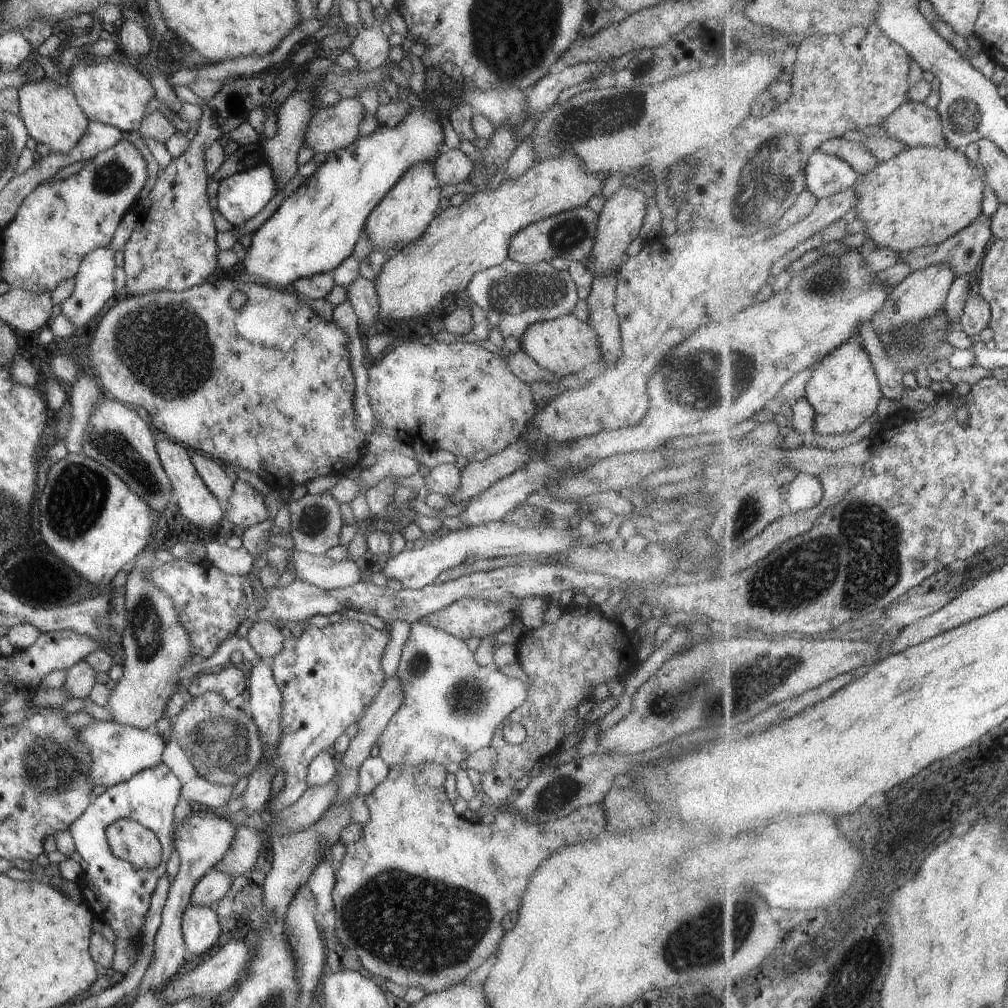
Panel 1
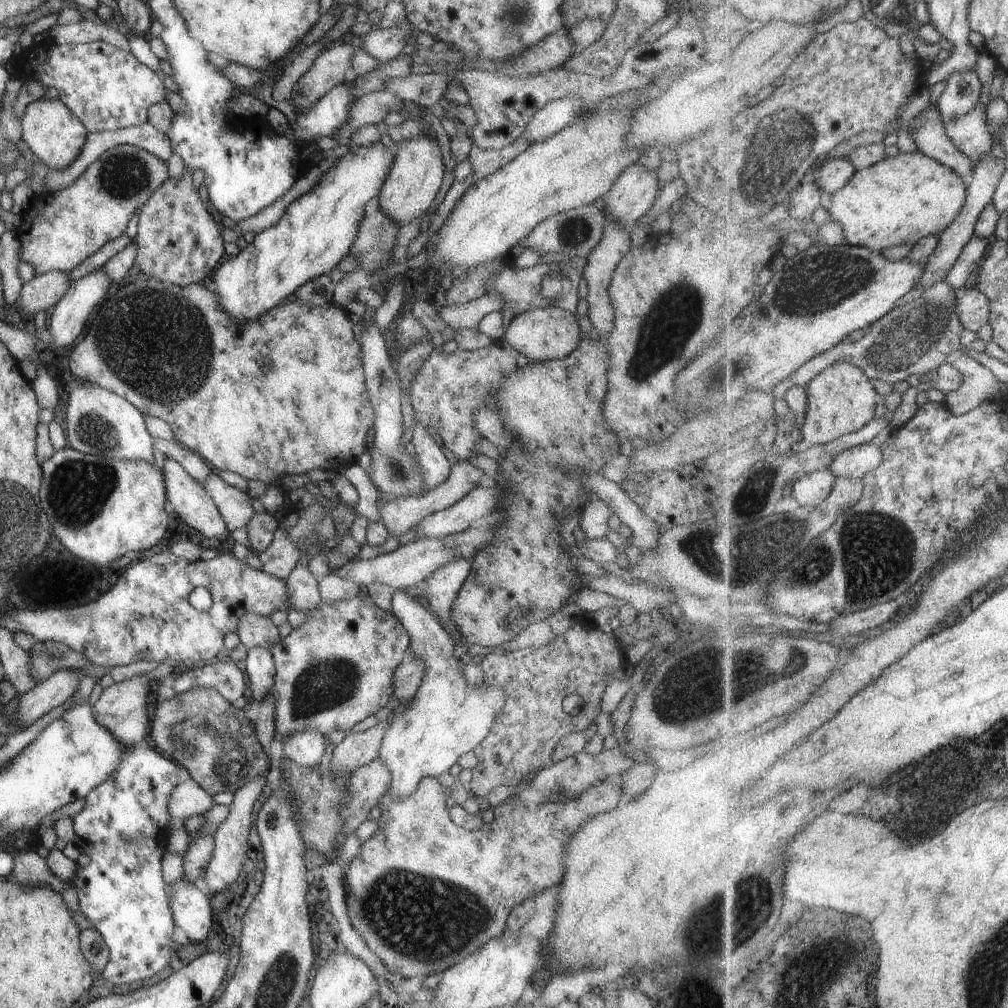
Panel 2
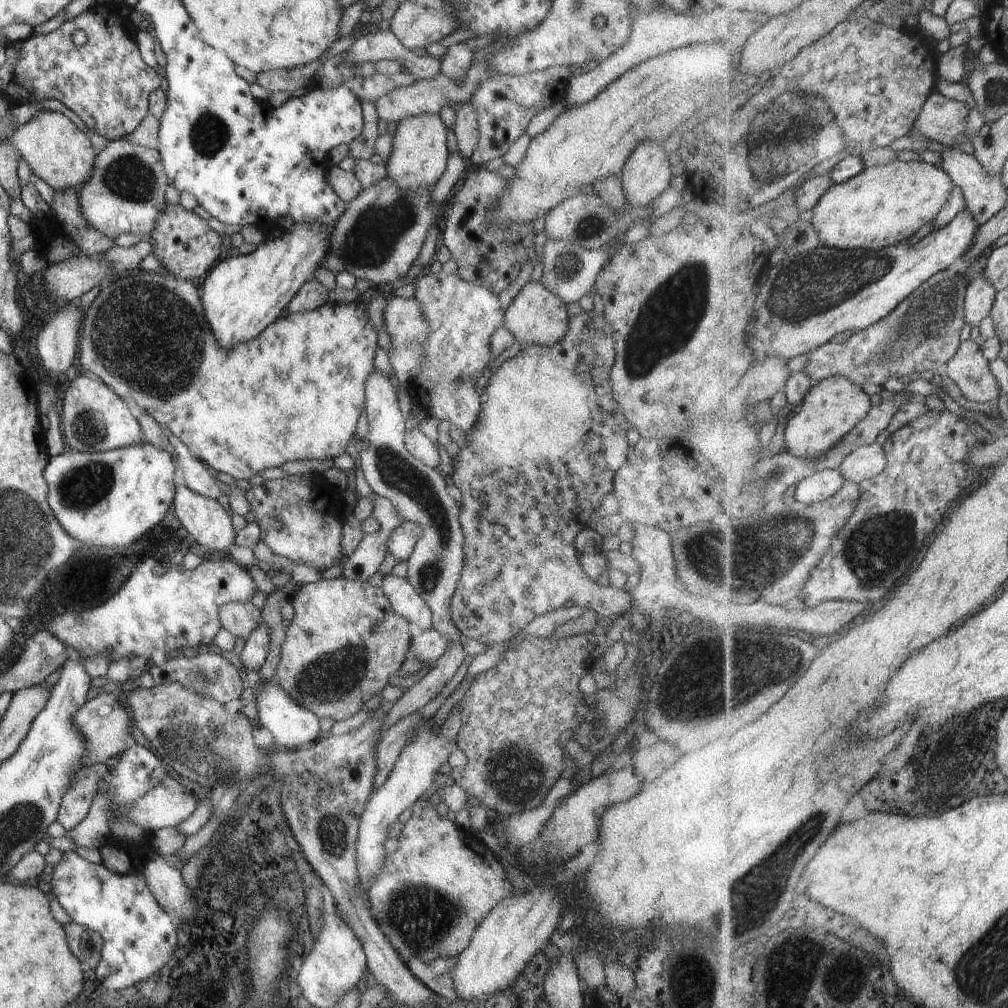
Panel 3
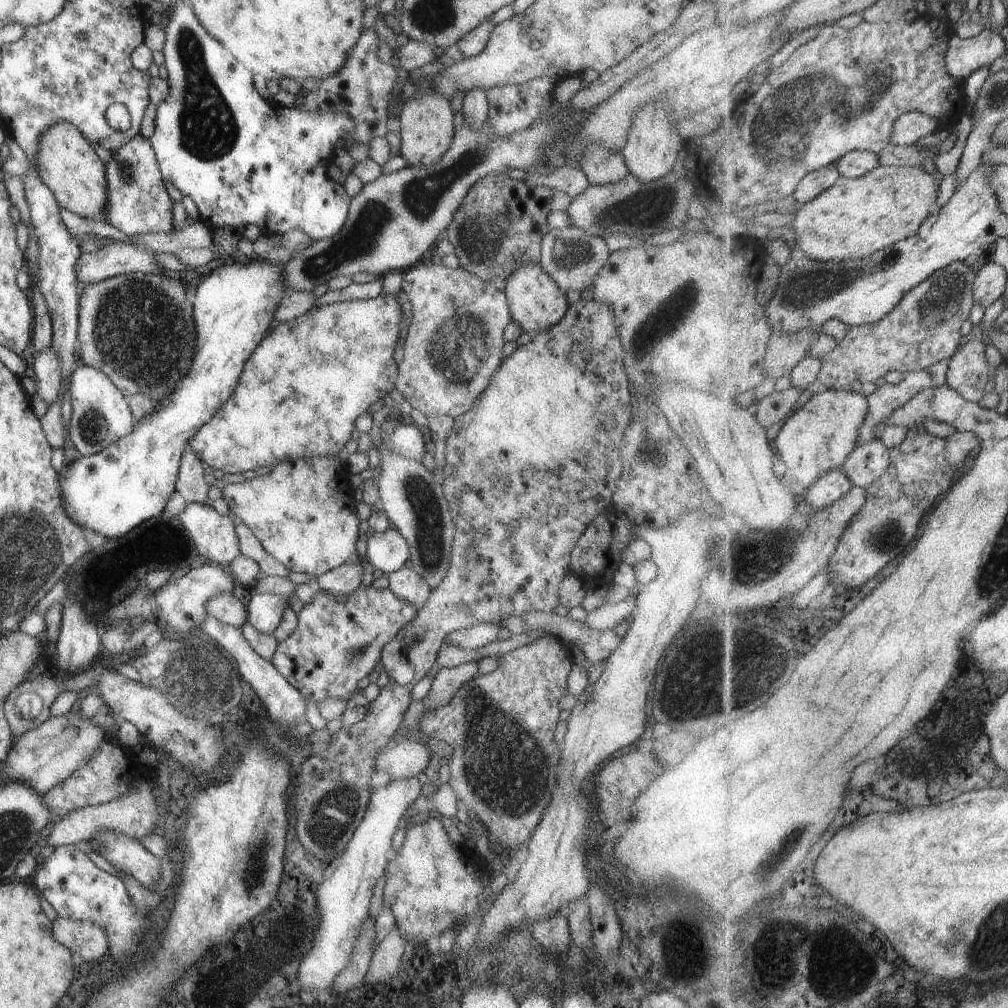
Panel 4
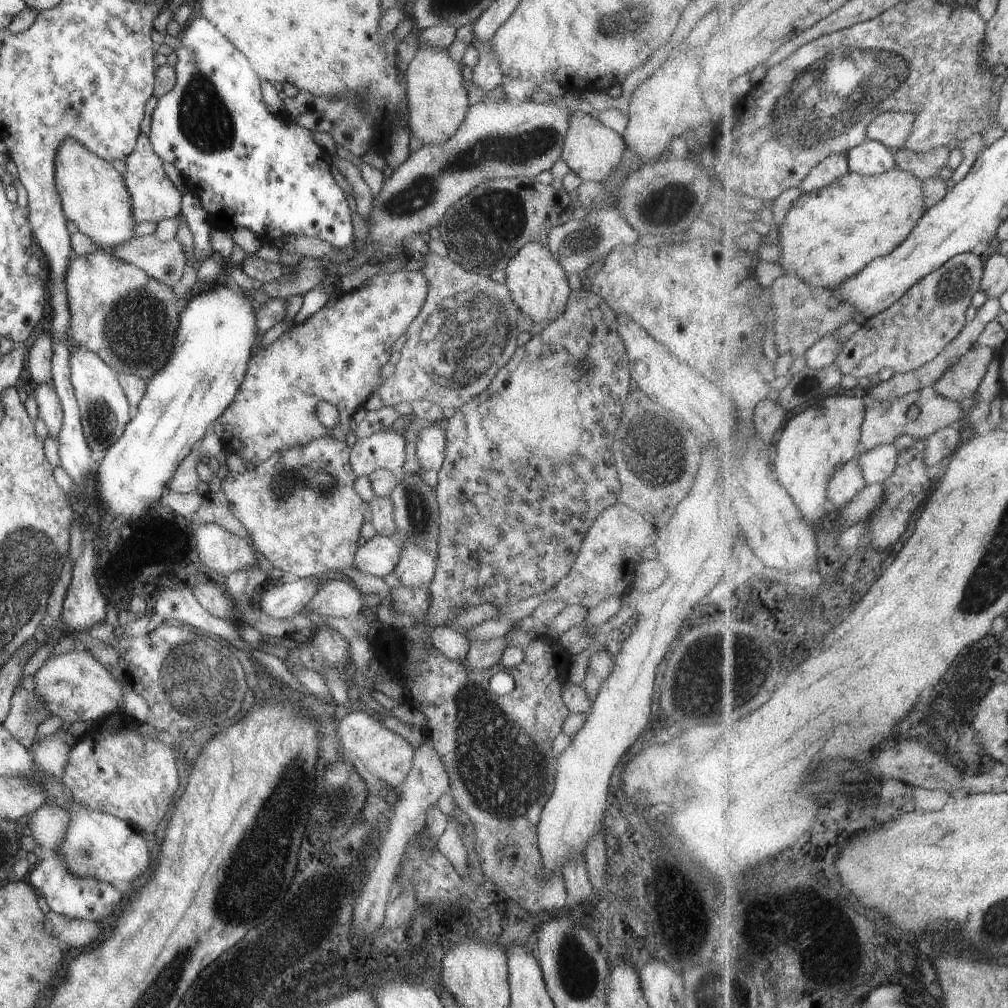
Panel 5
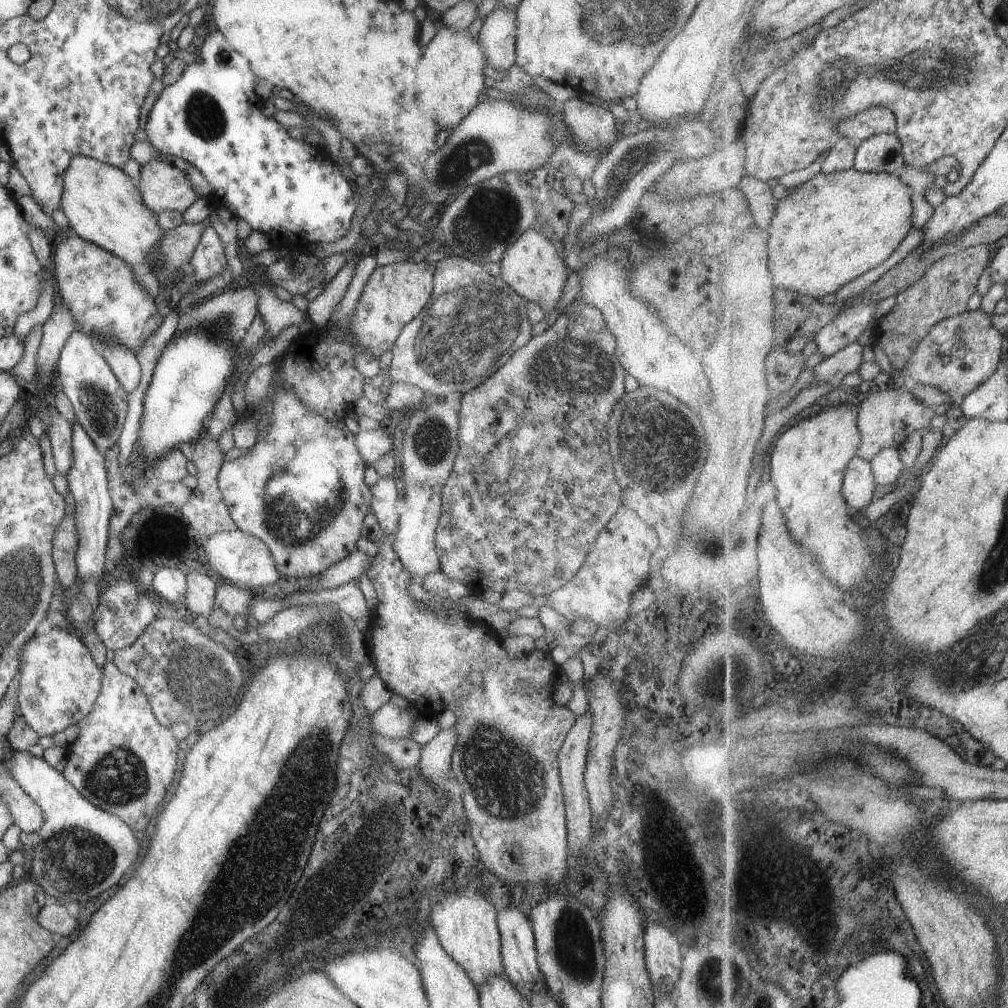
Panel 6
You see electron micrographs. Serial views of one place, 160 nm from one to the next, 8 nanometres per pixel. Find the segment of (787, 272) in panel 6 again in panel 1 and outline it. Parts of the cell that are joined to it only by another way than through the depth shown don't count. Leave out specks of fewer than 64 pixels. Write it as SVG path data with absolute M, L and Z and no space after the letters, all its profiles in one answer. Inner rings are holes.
M952 145L944 147L910 147L891 160L879 163L857 184L859 200L854 209L857 218L867 223L865 232L875 246L889 247L899 254L921 247L935 246L971 226L984 212L986 178L976 164Z

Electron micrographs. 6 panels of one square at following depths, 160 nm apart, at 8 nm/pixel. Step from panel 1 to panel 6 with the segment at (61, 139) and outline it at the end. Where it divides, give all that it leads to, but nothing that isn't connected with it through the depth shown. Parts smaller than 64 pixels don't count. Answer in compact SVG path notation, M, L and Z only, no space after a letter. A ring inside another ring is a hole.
M73 156L69 168L63 176L63 192L59 204L61 212L68 219L68 232L83 240L96 244L109 254L118 256L124 263L145 265L150 268L148 252L156 245L165 232L159 230L156 222L157 213L143 204L137 186L119 167L113 167L85 156Z

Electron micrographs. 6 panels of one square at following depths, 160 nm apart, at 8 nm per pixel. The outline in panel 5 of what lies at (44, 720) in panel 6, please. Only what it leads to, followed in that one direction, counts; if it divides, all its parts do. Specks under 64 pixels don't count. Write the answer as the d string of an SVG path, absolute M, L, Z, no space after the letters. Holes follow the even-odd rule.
M79 645L70 652L47 658L25 684L38 694L39 702L43 702L42 706L47 705L52 716L71 723L80 720L93 721L94 718L106 716L123 707L121 686L97 659Z

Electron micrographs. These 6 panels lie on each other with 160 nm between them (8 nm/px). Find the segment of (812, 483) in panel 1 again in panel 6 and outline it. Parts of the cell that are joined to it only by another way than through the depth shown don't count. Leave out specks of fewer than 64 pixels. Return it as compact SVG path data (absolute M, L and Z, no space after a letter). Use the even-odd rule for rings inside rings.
M857 456L849 463L844 476L843 494L852 510L871 504L877 497L878 482L872 464Z

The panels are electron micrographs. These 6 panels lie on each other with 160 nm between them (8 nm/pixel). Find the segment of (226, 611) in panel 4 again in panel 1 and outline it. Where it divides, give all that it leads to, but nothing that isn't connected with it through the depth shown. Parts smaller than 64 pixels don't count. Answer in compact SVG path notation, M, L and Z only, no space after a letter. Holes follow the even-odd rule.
M253 621L248 628L246 639L259 658L269 661L282 649L285 640L280 628L269 621Z

